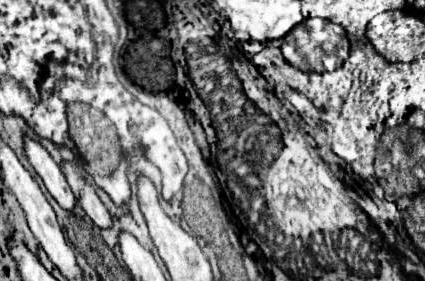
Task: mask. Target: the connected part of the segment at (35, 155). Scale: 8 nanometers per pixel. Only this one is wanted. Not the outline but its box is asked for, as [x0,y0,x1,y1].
[25,138,77,212]

